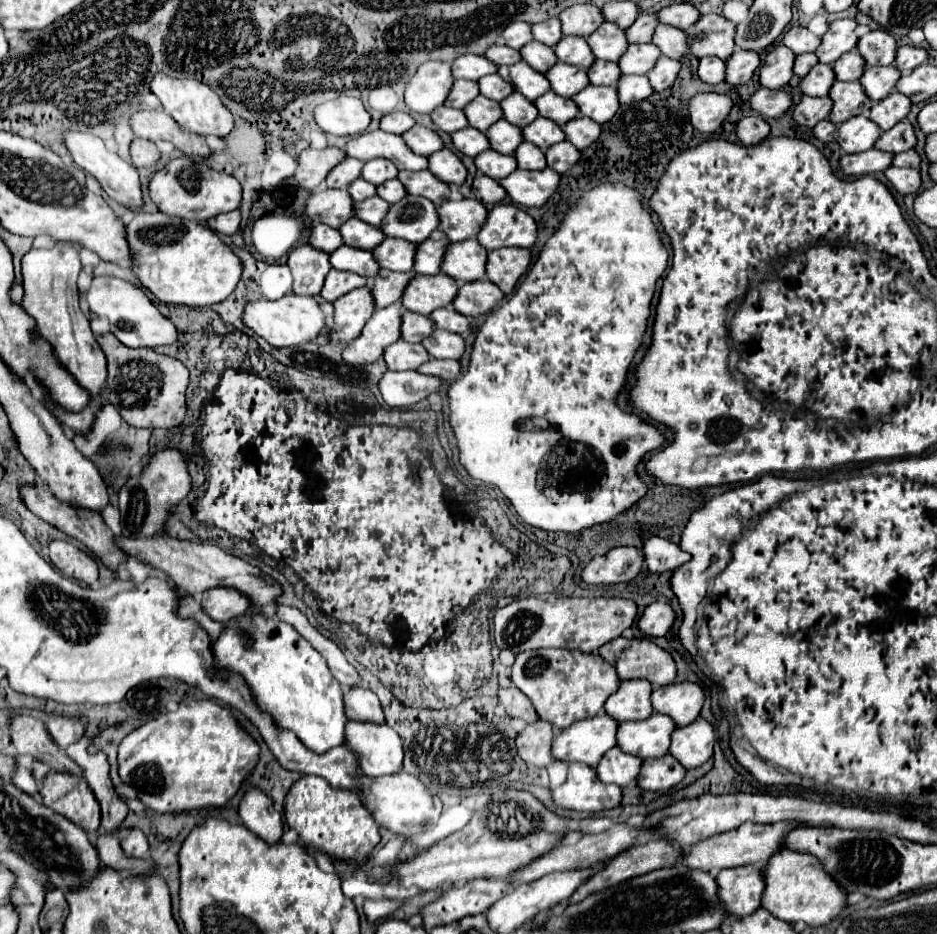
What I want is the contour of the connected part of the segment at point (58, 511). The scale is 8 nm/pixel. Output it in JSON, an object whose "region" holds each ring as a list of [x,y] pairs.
{"region":[[[33,483],[33,485],[21,485],[19,487],[19,493],[21,493],[21,499],[23,503],[27,505],[27,509],[31,513],[35,513],[37,517],[41,517],[43,521],[51,523],[53,527],[61,529],[63,533],[67,533],[69,537],[75,537],[77,541],[81,541],[95,557],[99,557],[109,569],[117,569],[119,561],[127,559],[125,553],[115,545],[115,535],[111,533],[111,529],[105,525],[103,517],[97,513],[97,511],[87,511],[87,509],[81,509],[81,507],[71,507],[69,503],[63,503],[61,499],[57,499],[49,487],[45,483]]]}

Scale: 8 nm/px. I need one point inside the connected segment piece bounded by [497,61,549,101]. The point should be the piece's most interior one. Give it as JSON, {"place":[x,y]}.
{"place":[524,80]}

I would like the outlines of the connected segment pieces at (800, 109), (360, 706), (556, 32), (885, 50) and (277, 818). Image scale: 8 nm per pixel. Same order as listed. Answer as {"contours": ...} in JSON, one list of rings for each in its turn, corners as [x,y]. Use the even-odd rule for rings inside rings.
{"contours":[[[[801,97],[793,111],[793,119],[798,126],[813,129],[819,121],[827,119],[831,113],[831,99],[827,97]]],[[[349,687],[345,691],[343,703],[345,703],[347,719],[369,721],[369,723],[385,723],[377,695],[365,687]]],[[[557,17],[547,19],[543,23],[535,23],[531,27],[531,31],[533,31],[533,39],[535,41],[541,41],[541,43],[545,43],[549,47],[553,47],[563,37],[563,33],[561,33],[561,21]]],[[[879,29],[879,31],[869,31],[867,35],[863,35],[859,39],[857,51],[859,51],[859,55],[863,55],[867,67],[891,65],[895,61],[897,43],[891,33]]],[[[251,787],[241,803],[239,803],[239,817],[243,819],[245,827],[259,835],[267,843],[277,843],[283,833],[281,815],[275,811],[273,801],[259,789]]]]}

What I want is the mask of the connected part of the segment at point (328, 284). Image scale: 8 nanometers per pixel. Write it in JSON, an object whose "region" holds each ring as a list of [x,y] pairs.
{"region":[[[331,269],[319,295],[321,295],[325,301],[331,301],[331,303],[333,303],[333,301],[339,299],[341,295],[345,295],[345,293],[357,289],[357,287],[365,287],[365,283],[367,283],[367,279],[363,279],[361,275]]]}

